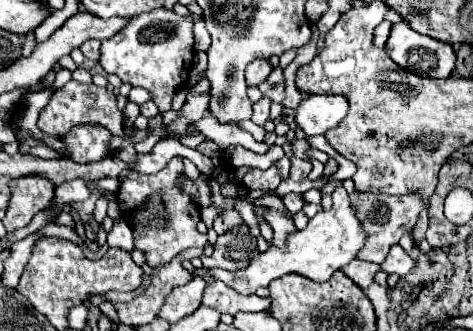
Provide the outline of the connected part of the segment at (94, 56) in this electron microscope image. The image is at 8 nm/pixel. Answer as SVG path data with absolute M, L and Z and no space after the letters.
M87 40L87 42L81 46L81 52L85 54L85 58L97 62L97 60L99 60L99 46L101 46L99 40Z

